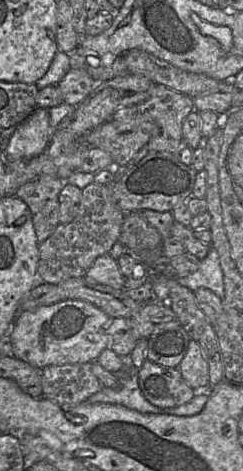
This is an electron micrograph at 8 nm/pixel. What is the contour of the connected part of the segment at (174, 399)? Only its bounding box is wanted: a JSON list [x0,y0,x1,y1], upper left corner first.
[138,360,197,408]

